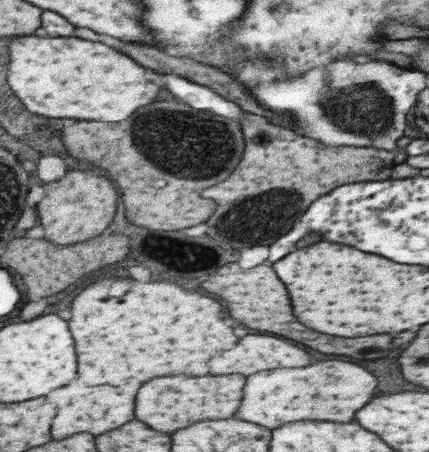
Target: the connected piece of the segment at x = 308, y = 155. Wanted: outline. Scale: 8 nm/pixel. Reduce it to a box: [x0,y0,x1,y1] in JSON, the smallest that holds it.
[204,116,394,248]

